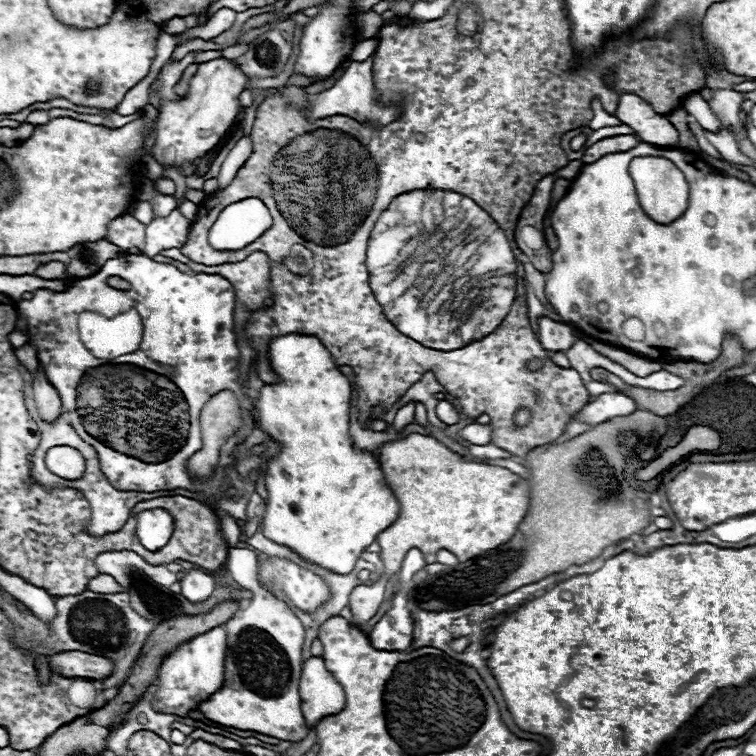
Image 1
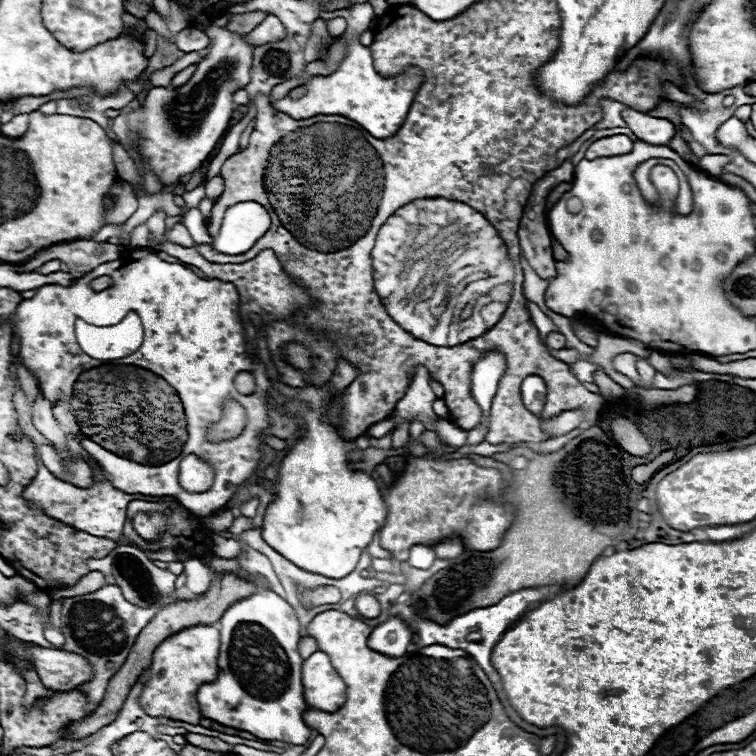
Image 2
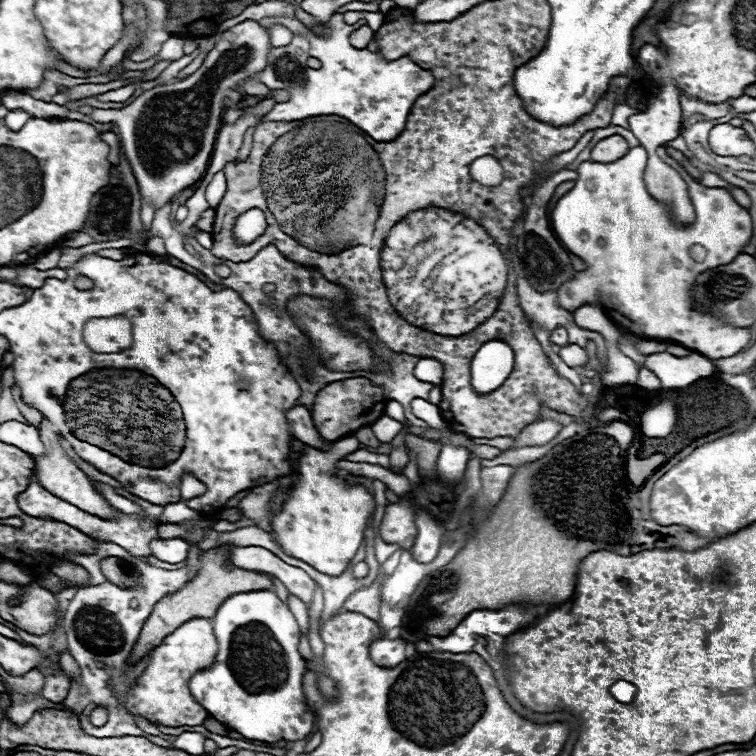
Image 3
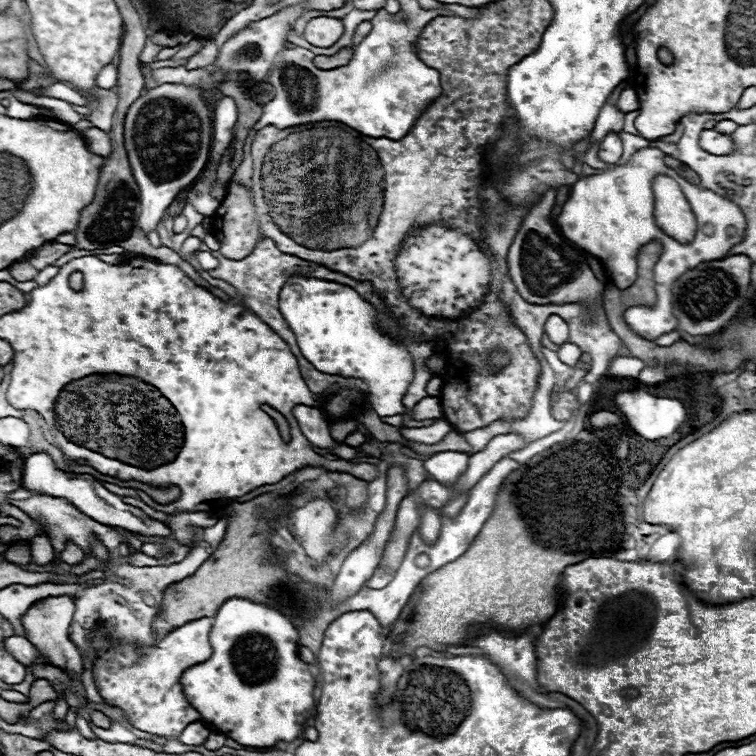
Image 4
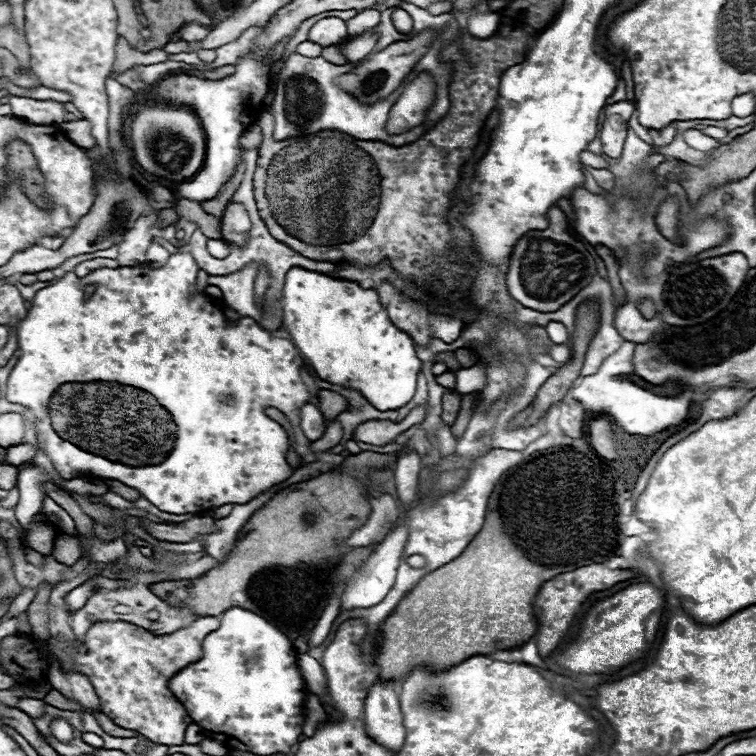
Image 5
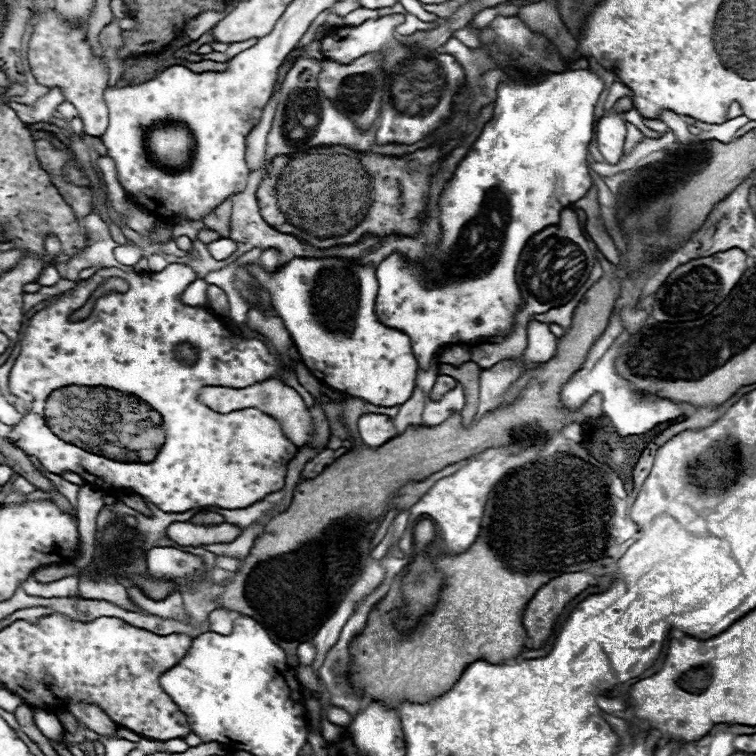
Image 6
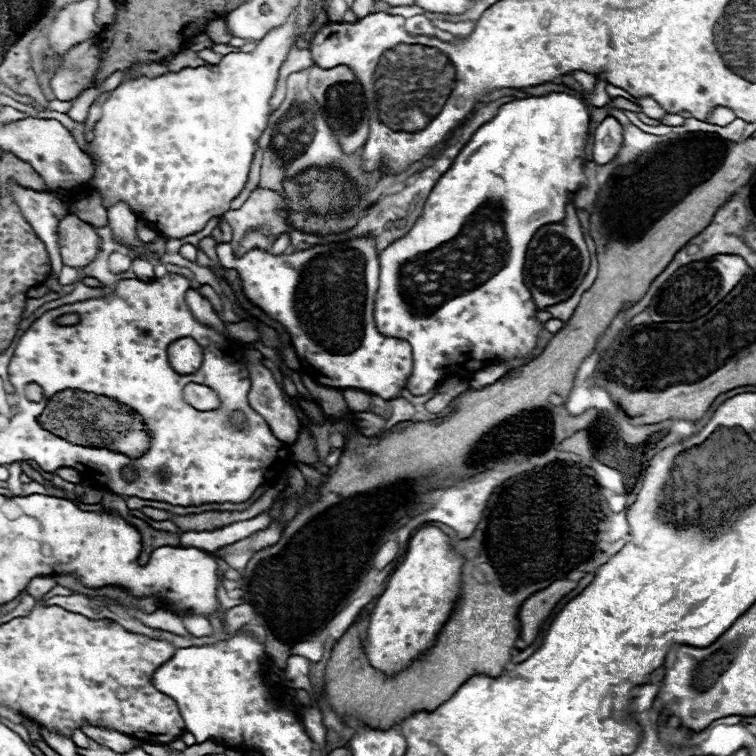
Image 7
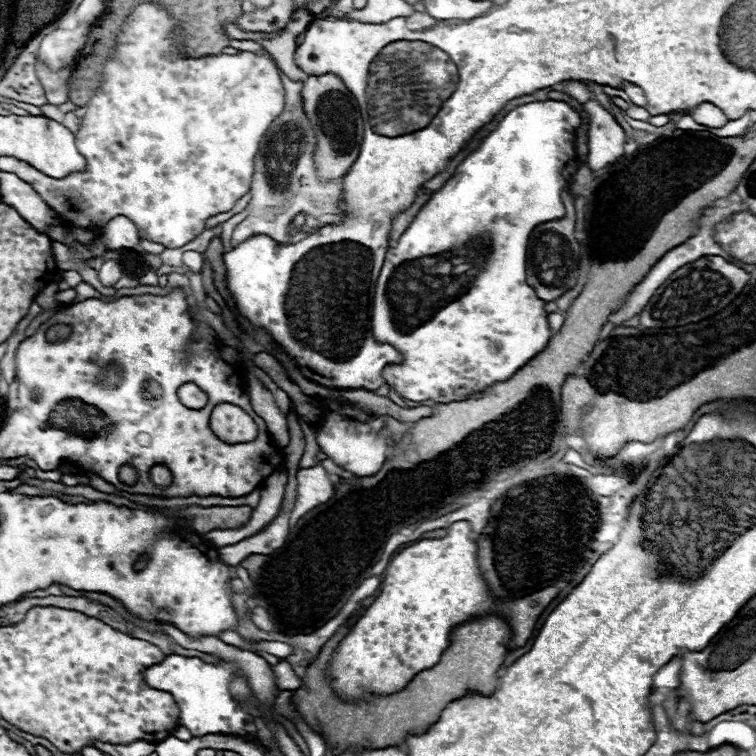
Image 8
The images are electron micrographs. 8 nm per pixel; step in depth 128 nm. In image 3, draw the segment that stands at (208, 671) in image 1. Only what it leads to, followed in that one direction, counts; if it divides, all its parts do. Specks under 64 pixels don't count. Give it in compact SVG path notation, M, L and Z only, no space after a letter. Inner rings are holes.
M192 618L168 634L160 646L150 652L150 664L144 674L136 680L134 688L128 692L126 710L146 718L150 724L160 724L168 728L178 726L200 726L208 712L192 698L188 690L188 678L202 668L208 668L214 662L218 642L214 638L210 618Z

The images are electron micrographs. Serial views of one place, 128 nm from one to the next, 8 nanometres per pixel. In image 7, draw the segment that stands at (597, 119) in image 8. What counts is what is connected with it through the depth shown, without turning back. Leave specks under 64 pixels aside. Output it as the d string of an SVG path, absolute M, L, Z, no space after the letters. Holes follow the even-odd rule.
M574 71L572 73L572 76L578 83L581 84L586 94L592 93L596 82L596 77L594 75L586 74L586 72L583 71L576 71L576 72ZM606 116L598 128L594 130L594 144L592 144L592 160L602 166L608 164L622 146L622 126L616 118Z

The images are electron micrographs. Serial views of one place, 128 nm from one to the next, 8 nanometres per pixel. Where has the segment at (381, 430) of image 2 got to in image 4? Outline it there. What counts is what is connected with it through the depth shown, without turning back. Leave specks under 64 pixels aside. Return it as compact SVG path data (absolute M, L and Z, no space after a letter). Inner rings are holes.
M436 420L436 424L432 424L428 428L400 428L400 434L412 442L436 444L448 434L448 430L452 430L452 426L446 420Z

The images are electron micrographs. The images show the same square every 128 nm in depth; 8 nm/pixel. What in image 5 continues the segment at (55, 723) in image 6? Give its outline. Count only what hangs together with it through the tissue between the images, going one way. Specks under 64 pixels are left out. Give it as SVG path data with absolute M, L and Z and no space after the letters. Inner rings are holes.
M38 698L18 700L18 708L20 708L22 712L26 712L30 718L40 718L40 716L44 716L44 700L38 700Z

